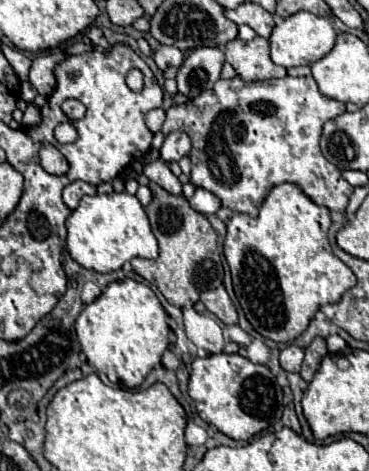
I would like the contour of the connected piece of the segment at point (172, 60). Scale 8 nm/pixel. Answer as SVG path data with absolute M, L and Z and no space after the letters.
M161 46L161 48L155 50L153 60L155 60L155 64L157 64L161 70L167 70L167 68L171 68L171 66L179 68L179 66L183 64L183 52L177 50L175 46Z

